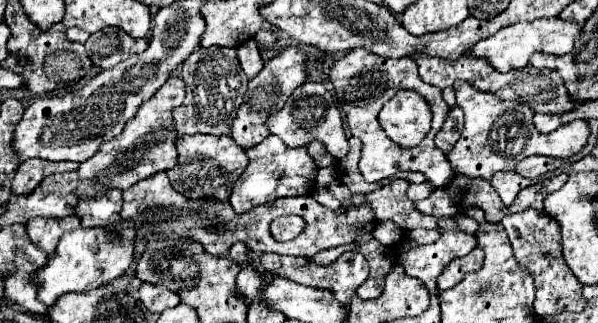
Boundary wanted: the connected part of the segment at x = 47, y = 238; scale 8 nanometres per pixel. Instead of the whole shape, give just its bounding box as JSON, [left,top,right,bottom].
[26,216,80,256]

